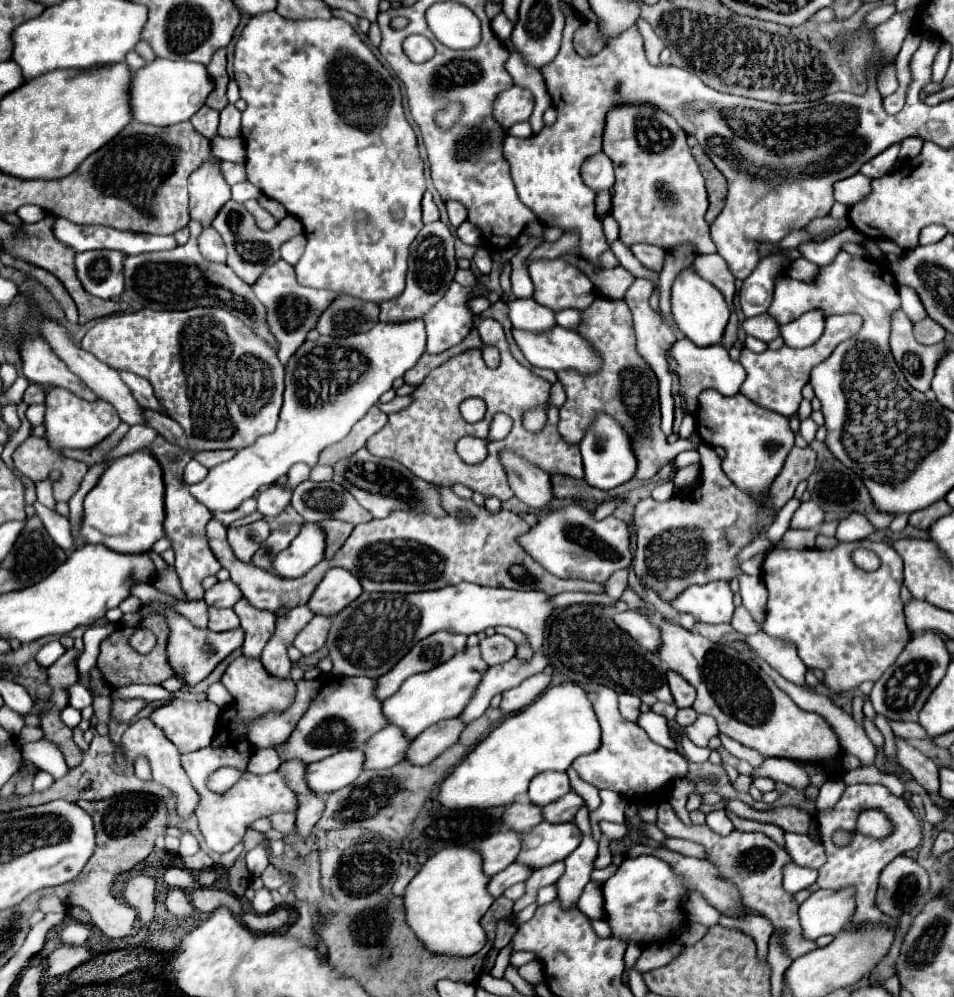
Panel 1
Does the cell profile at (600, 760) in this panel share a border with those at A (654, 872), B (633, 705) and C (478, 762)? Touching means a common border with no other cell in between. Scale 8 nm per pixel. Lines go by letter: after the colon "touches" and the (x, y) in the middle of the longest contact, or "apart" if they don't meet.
A: apart
B: touches (621, 713)
C: touches (599, 729)

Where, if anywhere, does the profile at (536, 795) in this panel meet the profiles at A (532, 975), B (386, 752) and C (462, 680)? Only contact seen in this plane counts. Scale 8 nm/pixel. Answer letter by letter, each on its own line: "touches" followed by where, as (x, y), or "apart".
A: apart
B: apart
C: apart

